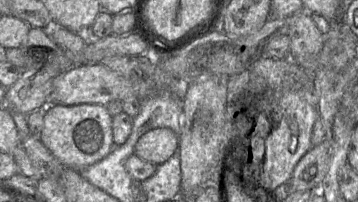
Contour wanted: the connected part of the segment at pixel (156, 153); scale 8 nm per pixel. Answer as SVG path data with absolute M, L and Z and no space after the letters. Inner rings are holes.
M158 127L147 131L138 139L134 154L145 161L160 165L166 162L178 147L178 135L168 127Z

